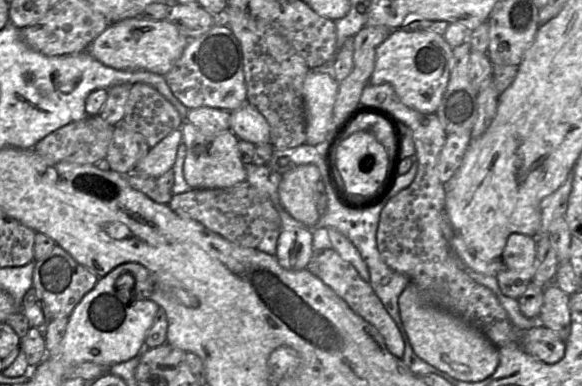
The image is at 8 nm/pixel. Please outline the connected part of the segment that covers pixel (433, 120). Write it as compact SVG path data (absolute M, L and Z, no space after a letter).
M368 83L362 91L360 103L378 105L391 111L399 123L411 129L415 144L417 173L414 180L407 188L391 197L380 213L376 243L383 261L394 271L408 276L425 302L458 316L481 332L498 349L509 343L517 343L527 353L545 363L559 362L565 355L565 341L539 322L527 330L515 327L496 295L465 272L443 235L445 189L438 176L437 163L447 133L436 113L421 113L408 107L387 83Z

